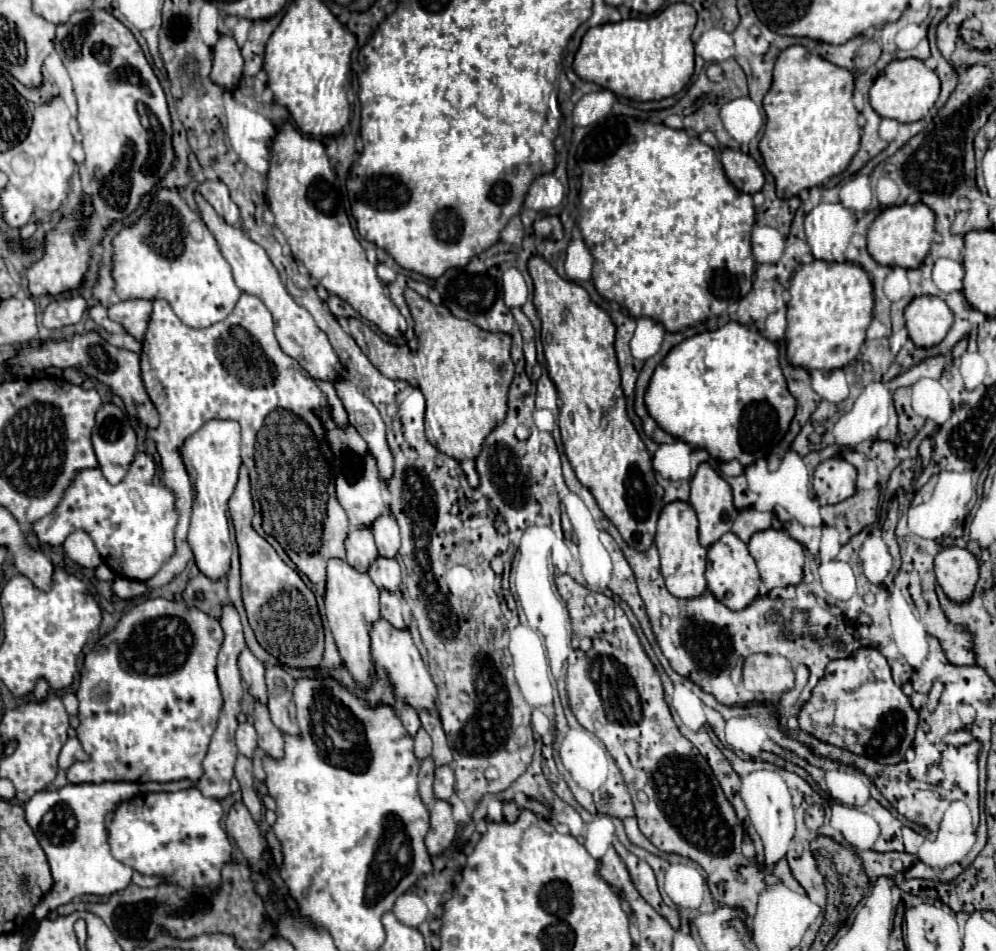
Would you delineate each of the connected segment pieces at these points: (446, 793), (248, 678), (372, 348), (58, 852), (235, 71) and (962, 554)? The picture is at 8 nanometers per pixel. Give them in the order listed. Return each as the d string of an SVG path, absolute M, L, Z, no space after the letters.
M436 766L434 772L434 794L436 798L444 798L448 800L454 794L454 772L450 766Z
M244 648L238 656L238 668L240 668L240 676L242 680L248 684L250 694L258 700L266 704L266 680L264 680L264 664L250 652L250 648Z
M406 290L406 304L414 320L415 337L405 345L399 347L391 342L376 340L376 332L372 332L360 320L350 320L350 336L356 340L360 350L366 358L386 376L392 380L406 380L418 386L426 398L426 438L432 442L438 452L464 462L476 460L482 450L486 436L504 422L508 406L508 388L514 378L514 364L510 358L510 336L502 332L486 332L474 326L468 320L458 320L450 314L446 306L434 306L430 300L422 298L414 290Z
M134 782L66 784L60 790L36 792L24 804L26 822L28 826L32 826L40 846L44 848L54 878L54 888L36 906L36 922L40 922L56 906L70 902L74 896L110 896L114 892L124 890L124 886L130 884L134 870L124 866L110 854L104 816L116 810L116 806L122 800L132 798L134 794L138 794L138 784Z
M222 36L220 42L214 46L214 64L210 78L222 90L234 90L242 78L244 60L240 54L238 44L230 36Z
M950 546L940 550L934 560L934 572L948 600L962 604L972 598L978 582L978 562L966 548Z

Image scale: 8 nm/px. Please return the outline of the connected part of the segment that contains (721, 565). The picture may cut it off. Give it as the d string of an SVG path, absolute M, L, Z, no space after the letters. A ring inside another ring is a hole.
M728 532L724 534L716 544L708 548L708 566L706 566L706 580L708 580L708 592L714 594L718 602L722 602L726 608L738 612L744 610L756 596L760 588L760 574L756 568L754 558L748 552L748 546L736 538L736 534Z

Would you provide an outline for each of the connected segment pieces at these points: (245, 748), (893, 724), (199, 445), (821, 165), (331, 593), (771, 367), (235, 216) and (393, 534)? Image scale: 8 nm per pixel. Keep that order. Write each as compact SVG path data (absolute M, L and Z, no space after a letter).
M248 722L238 724L236 746L238 746L238 752L240 754L244 754L246 758L252 758L252 752L256 748L256 730L254 730L252 724L248 724Z
M858 648L848 658L830 660L828 666L824 668L824 676L812 688L812 696L802 704L796 718L800 724L798 728L808 732L810 736L826 744L850 750L858 756L872 758L880 764L898 764L904 760L904 752L912 746L916 724L918 724L916 710L912 708L908 696L900 690L900 686L892 682L890 666L876 648Z
M208 420L198 432L194 432L180 448L184 466L192 478L196 490L192 500L192 518L188 530L188 544L194 552L196 564L202 574L212 580L226 578L230 568L230 530L226 520L228 500L238 480L240 460L240 424L234 420Z
M804 46L786 48L776 60L772 90L764 96L768 116L760 154L766 170L776 180L776 194L782 200L798 196L806 188L820 186L824 180L842 174L860 148L858 110L852 102L854 76L810 54Z
M330 558L326 566L326 592L324 592L324 610L330 624L330 632L336 640L336 646L340 650L340 656L344 660L344 666L350 670L354 680L362 686L368 686L372 680L374 660L370 654L370 638L368 630L372 628L372 622L380 616L378 608L378 588L372 582L372 578L350 566L346 560Z
M738 322L676 344L656 366L644 404L670 436L704 448L714 460L738 460L744 468L770 456L796 412L796 398L788 392L778 364L778 348L758 330Z
M204 180L200 186L198 186L200 194L204 194L204 198L212 204L212 208L228 222L228 224L234 224L234 226L242 226L242 220L240 220L240 210L238 206L230 200L228 196L228 188L222 180Z
M382 514L372 522L370 528L378 546L378 554L386 558L396 558L396 550L400 548L400 532L396 518L392 514Z

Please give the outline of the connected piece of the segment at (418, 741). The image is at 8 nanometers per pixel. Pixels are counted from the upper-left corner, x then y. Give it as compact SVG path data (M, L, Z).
M424 728L418 730L418 734L414 736L414 752L416 756L422 760L422 758L428 758L430 752L432 752L432 740L428 736L428 732Z

